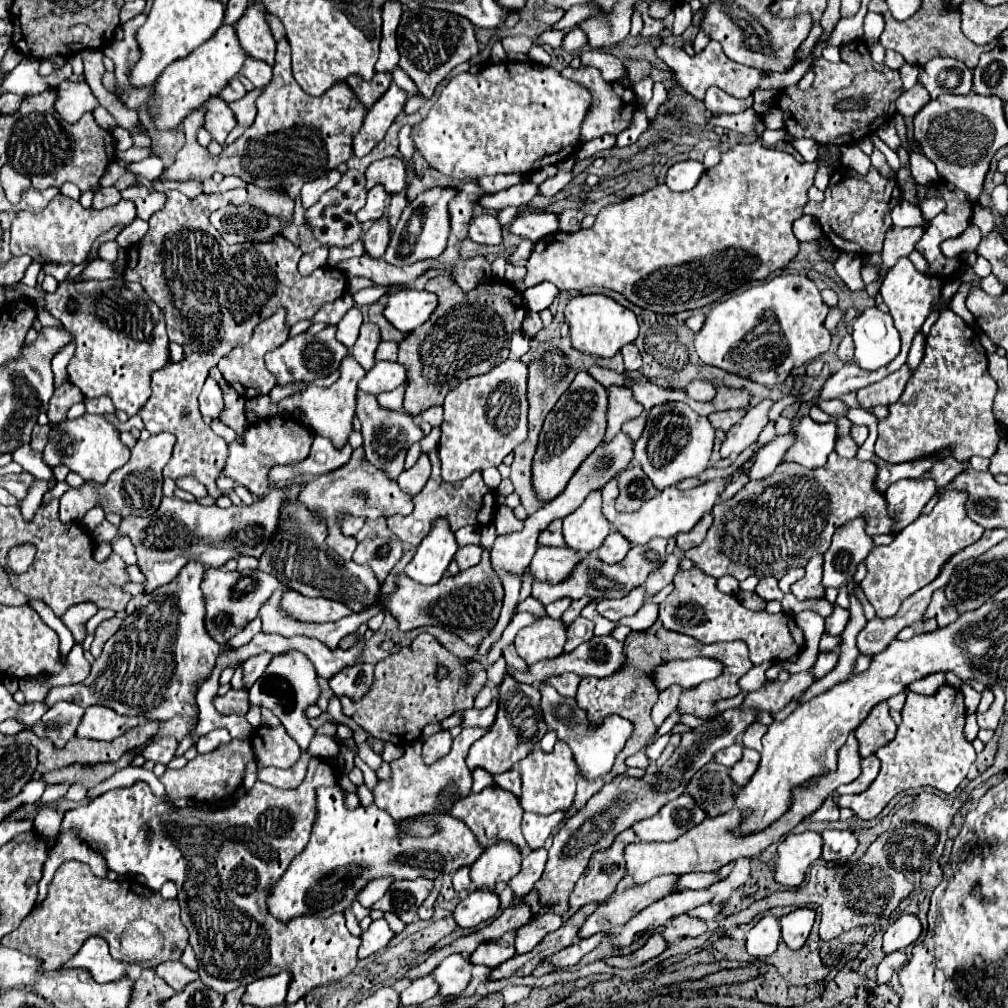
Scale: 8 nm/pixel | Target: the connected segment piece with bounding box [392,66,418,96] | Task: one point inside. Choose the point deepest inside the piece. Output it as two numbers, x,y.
400,77

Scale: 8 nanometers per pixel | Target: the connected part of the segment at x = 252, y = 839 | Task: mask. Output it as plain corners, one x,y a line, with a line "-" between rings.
317,758
310,761
307,778
295,790
283,790
265,782
255,782
255,786
231,808
217,812
199,812
191,808
171,810
151,792
147,782
135,782
129,788
109,790
93,802
69,810
63,818
61,832
77,828
81,836
105,856
107,866
113,872
121,876
141,874
147,878
147,886
151,890
159,890
167,880
177,884
181,920
189,930
189,944
193,946
199,962
197,972
205,984
215,988
219,994
225,994
241,984
249,984
277,972
289,972
291,982
285,1002
295,1004
313,988
329,986
349,976
359,962
357,948
361,940
351,936
345,928
345,914
333,914
329,918
305,914
289,922
281,922
267,908
273,884
285,874
291,860
309,844
311,830
317,820
317,788
339,786
335,778
339,768
333,768
331,762
322,761

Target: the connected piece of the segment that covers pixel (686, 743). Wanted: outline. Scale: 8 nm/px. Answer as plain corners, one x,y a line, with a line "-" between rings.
735,708
725,710
713,722
695,728
689,734
683,734
679,748
675,748
667,764
663,764
655,774
645,774
643,778
617,776
609,784
605,784
597,794
589,798
585,808
581,808
557,830
557,834
553,836
553,846
549,848
549,860
543,878
529,894
525,896
515,894
515,906
527,906
533,916
543,916
545,912
553,912
559,916
567,914
569,894
575,888
577,880
583,876
591,854
609,848
619,832
631,828
639,820
655,816
667,802
679,798
685,792
687,782
693,778
693,774
699,768
703,768
705,762
709,762
717,750
737,742
739,736
753,722
755,722
753,710
739,710
739,712
735,712

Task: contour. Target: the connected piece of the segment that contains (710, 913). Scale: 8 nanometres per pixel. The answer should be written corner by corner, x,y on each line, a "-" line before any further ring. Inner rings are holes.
703,904
703,906
699,906
699,908
695,908
693,912
689,912
691,916
695,916
695,918
701,918
701,920
705,920
705,922
709,922
709,920
715,920
715,914
721,910
721,904

